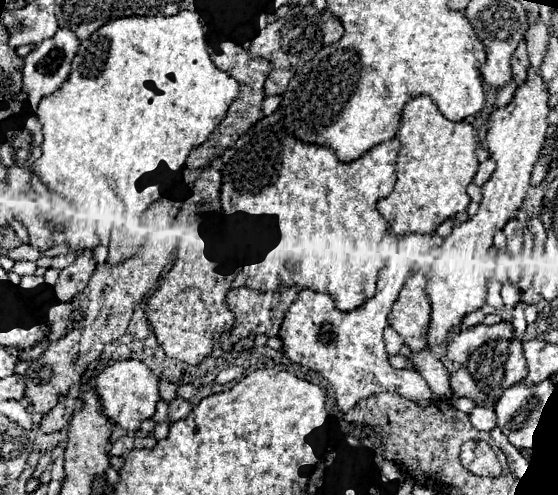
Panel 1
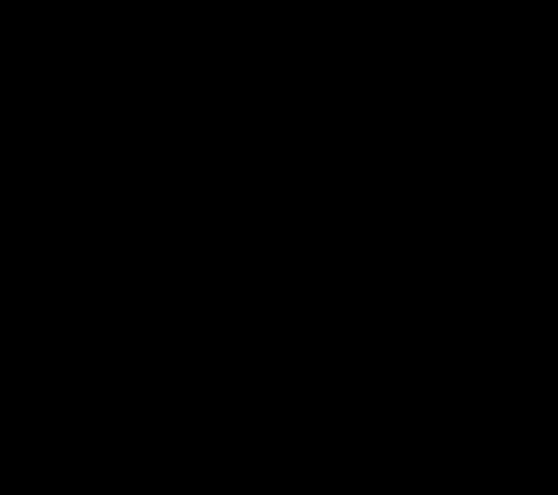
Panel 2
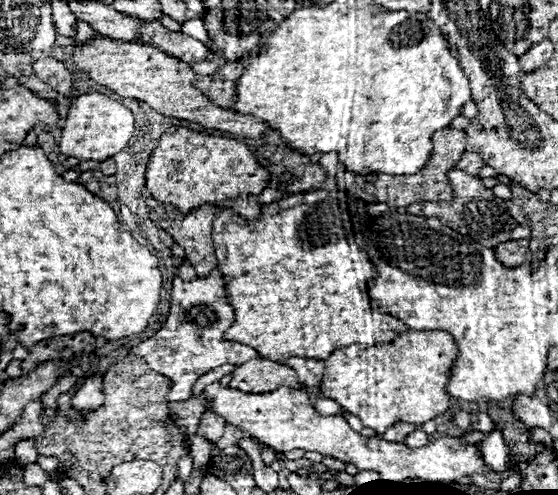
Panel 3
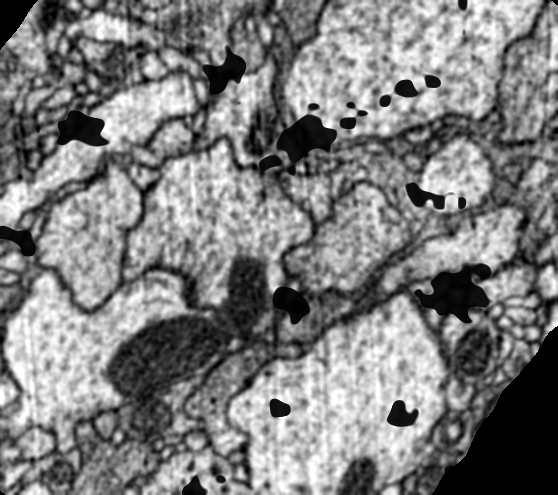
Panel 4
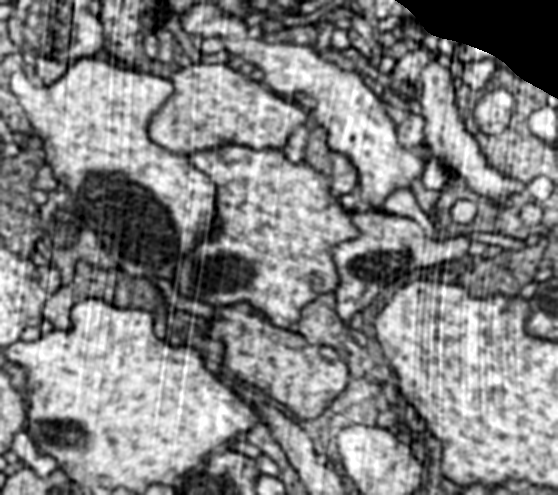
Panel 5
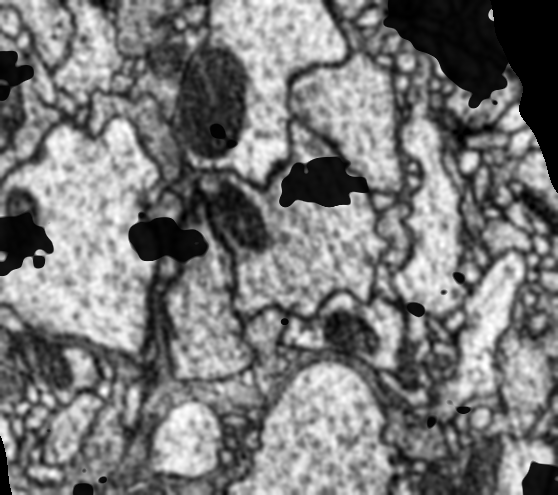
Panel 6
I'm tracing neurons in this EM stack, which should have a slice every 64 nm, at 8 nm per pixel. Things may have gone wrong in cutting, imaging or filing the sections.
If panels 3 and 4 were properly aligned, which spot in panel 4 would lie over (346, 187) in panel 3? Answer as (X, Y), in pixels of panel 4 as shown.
(259, 351)

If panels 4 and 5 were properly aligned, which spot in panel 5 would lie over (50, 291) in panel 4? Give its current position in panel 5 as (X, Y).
(147, 89)

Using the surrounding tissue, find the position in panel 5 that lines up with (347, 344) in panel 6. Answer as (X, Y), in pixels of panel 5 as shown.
(388, 276)

